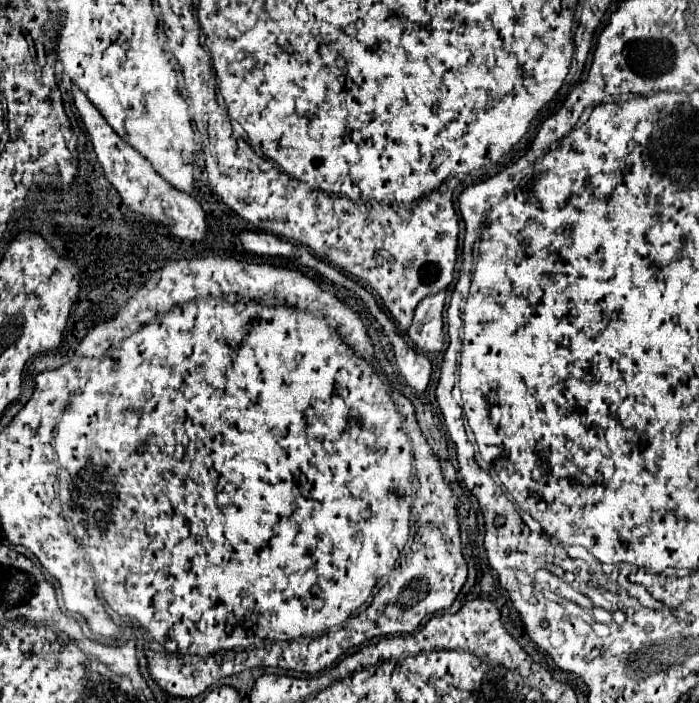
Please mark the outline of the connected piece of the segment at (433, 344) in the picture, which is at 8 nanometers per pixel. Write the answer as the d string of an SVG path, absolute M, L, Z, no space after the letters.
M446 289L438 295L428 295L418 303L414 311L414 321L408 329L410 341L416 345L418 351L424 355L438 353L444 345L444 321L442 321L442 309L444 309Z

